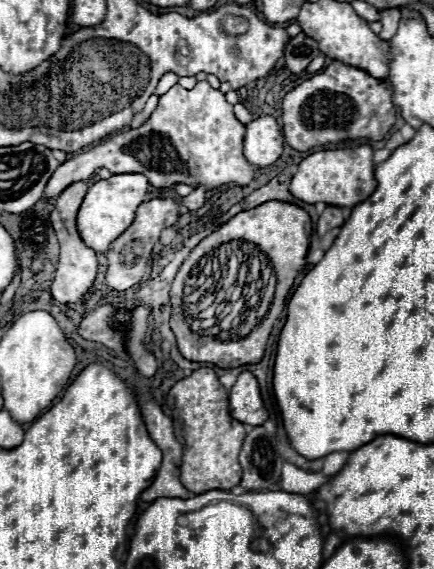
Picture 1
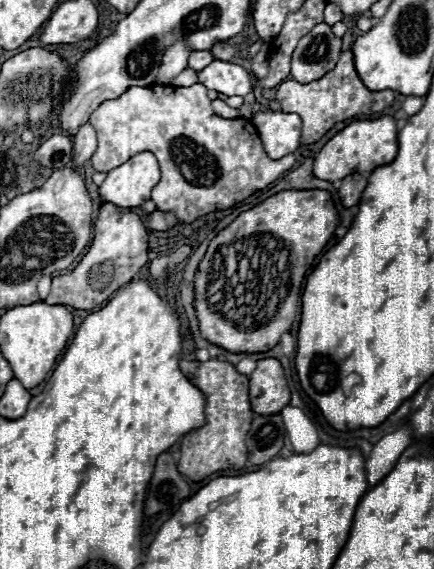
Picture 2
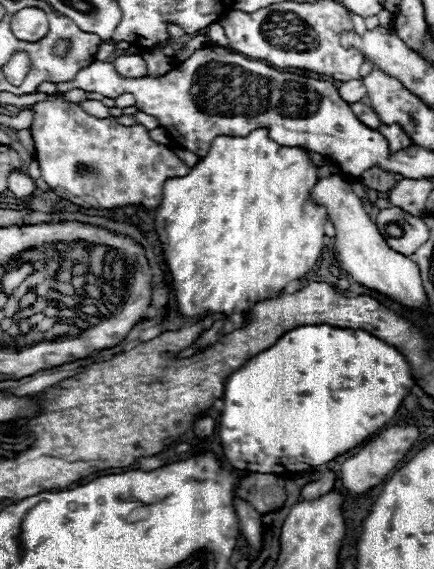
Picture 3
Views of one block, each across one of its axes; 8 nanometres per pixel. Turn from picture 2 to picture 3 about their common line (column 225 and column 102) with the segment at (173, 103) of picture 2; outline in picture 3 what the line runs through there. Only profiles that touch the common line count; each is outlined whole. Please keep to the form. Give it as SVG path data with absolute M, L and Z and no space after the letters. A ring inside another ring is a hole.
M50 94L46 100L36 102L36 104L28 106L28 108L34 112L34 120L32 120L30 132L32 132L32 138L34 138L34 146L36 146L36 160L38 160L40 170L42 170L42 180L44 180L58 196L62 196L62 198L66 198L66 200L70 200L70 202L74 202L74 204L78 204L78 206L82 206L82 208L100 208L100 210L106 208L106 210L112 210L112 208L124 208L124 206L142 206L142 208L146 208L146 210L154 210L154 208L158 208L160 202L162 202L162 184L164 184L164 180L176 178L176 176L186 176L186 174L190 172L190 168L188 168L168 146L156 144L156 142L148 136L148 130L146 130L144 126L140 126L140 124L136 124L136 126L122 126L114 116L110 116L110 118L96 118L96 116L88 114L80 104L70 102L70 100L66 100L66 98L60 98L58 94Z

